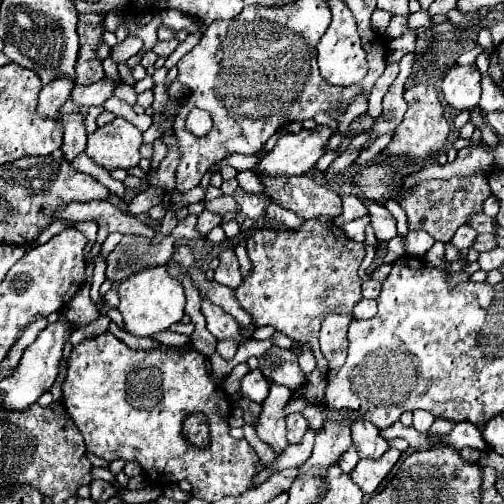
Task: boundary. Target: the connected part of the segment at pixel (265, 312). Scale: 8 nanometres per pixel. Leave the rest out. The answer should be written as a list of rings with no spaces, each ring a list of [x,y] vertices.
[[[305,221],[295,229],[277,229],[273,225],[259,225],[247,239],[247,255],[253,263],[251,275],[237,287],[235,297],[245,309],[253,325],[271,325],[277,331],[285,333],[295,343],[305,343],[315,355],[317,367],[327,371],[327,359],[319,351],[319,327],[321,317],[329,313],[329,309],[353,309],[355,303],[363,297],[361,295],[361,279],[357,269],[365,257],[363,243],[351,241],[341,227],[335,223],[319,223],[319,221]]]

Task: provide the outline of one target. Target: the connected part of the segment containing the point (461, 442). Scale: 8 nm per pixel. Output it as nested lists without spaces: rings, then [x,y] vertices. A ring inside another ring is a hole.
[[[463,423],[463,425],[455,425],[453,431],[449,431],[447,435],[443,435],[441,443],[443,447],[453,447],[455,451],[463,449],[463,447],[475,447],[479,451],[487,449],[487,443],[483,441],[483,437],[479,435],[479,429],[475,429],[475,425]]]

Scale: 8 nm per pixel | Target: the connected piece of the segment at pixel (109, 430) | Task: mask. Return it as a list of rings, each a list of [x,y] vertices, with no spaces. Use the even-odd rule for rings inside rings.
[[[109,331],[83,343],[75,345],[67,359],[67,379],[63,383],[63,407],[73,419],[77,429],[85,439],[87,453],[93,453],[105,461],[137,461],[143,471],[151,477],[153,483],[177,483],[187,479],[191,483],[191,495],[213,503],[221,497],[235,497],[247,489],[253,489],[253,475],[257,455],[245,439],[233,439],[229,435],[227,417],[231,413],[227,395],[211,381],[205,365],[205,355],[201,355],[191,345],[165,347],[153,351],[133,351]],[[189,413],[205,413],[211,425],[211,445],[209,449],[193,449],[181,437],[183,419]]]

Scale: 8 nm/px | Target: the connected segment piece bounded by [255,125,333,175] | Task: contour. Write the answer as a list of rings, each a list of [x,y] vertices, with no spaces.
[[[317,125],[315,129],[301,129],[299,133],[281,135],[273,151],[267,153],[255,171],[303,175],[313,169],[317,159],[325,153],[331,135],[333,129],[329,125]]]

